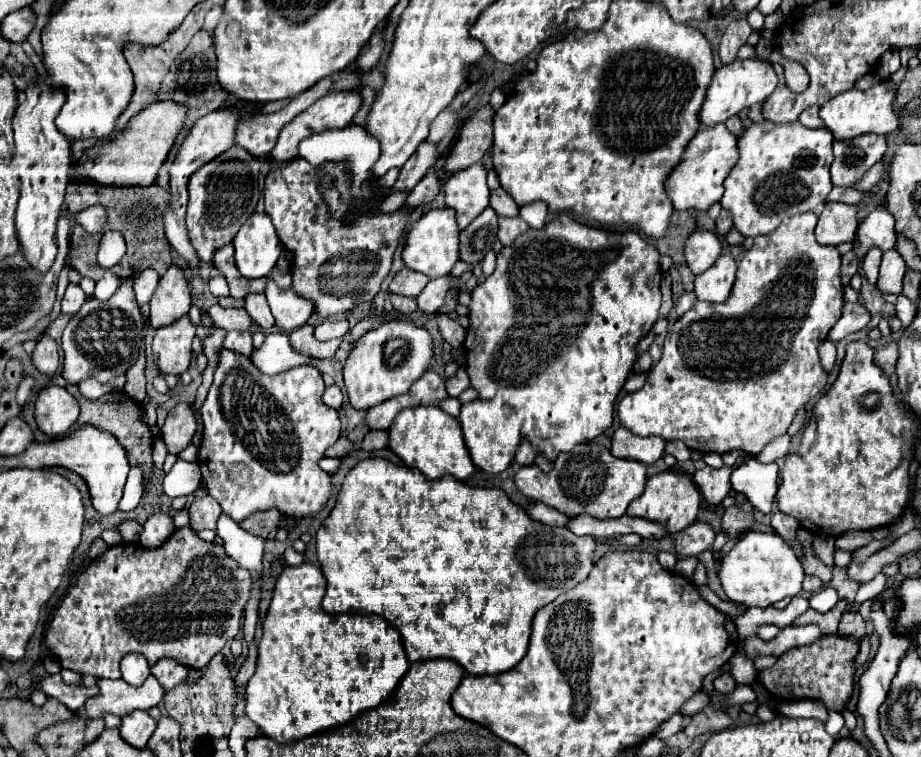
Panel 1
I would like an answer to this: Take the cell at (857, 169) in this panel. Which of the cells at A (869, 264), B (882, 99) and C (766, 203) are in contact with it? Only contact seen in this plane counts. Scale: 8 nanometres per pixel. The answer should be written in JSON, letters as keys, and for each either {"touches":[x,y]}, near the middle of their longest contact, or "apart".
{"A":"apart","B":{"touches":[861,134]},"C":{"touches":[831,163]}}

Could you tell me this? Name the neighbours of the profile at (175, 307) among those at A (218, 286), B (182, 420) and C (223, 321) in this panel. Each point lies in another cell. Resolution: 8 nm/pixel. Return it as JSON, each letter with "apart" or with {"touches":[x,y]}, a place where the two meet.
{"A":"apart","B":"apart","C":"apart"}

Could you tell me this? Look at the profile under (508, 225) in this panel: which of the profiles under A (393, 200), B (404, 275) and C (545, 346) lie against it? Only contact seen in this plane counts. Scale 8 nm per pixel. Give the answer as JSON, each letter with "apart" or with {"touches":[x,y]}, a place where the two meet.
{"A":"apart","B":"apart","C":{"touches":[517,238]}}

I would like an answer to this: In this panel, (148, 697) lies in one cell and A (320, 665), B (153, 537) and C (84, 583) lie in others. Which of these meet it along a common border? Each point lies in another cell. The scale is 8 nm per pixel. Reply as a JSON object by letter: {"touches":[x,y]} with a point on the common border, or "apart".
{"A":"apart","B":"apart","C":{"touches":[110,678]}}

